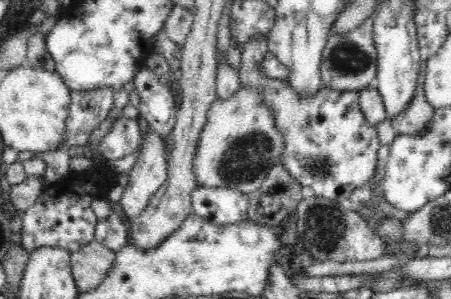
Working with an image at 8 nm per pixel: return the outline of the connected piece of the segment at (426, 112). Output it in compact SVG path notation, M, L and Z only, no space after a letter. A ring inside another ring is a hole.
M418 85L410 105L406 105L406 109L400 115L387 117L387 119L390 120L392 128L399 134L418 135L420 131L424 131L430 125L434 111L435 107L425 97L423 86Z

